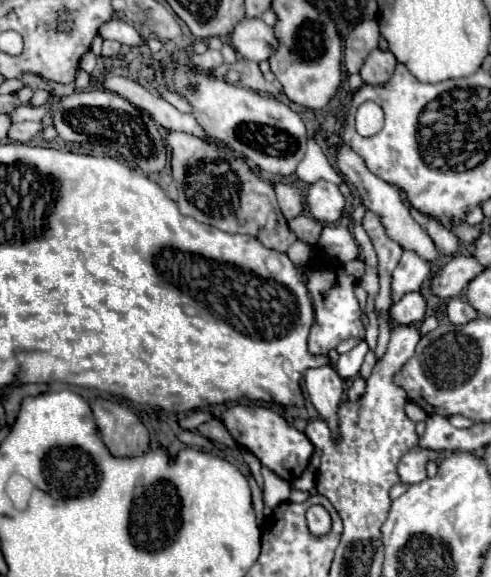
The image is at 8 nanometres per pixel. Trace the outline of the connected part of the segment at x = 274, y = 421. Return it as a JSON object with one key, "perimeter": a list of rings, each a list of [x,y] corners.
{"perimeter":[[[235,404],[229,410],[221,412],[221,422],[225,424],[227,432],[233,436],[233,440],[247,448],[249,452],[253,452],[263,466],[267,466],[269,470],[273,470],[277,476],[281,476],[283,480],[293,480],[297,478],[309,464],[309,458],[313,454],[313,444],[309,442],[309,438],[299,432],[297,428],[293,428],[281,414],[277,414],[271,408],[265,406],[257,406],[257,404]]]}

